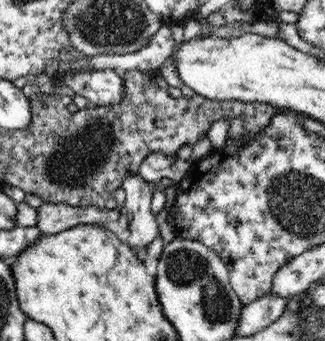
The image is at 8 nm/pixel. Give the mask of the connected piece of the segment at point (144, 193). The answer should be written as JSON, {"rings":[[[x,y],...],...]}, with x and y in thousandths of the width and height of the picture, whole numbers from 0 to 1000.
{"rings":[[[397,507],[372,540],[388,566],[378,595],[391,616],[400,677],[394,716],[440,760],[452,718],[492,692],[477,630],[465,616],[465,537],[425,507]]]}

